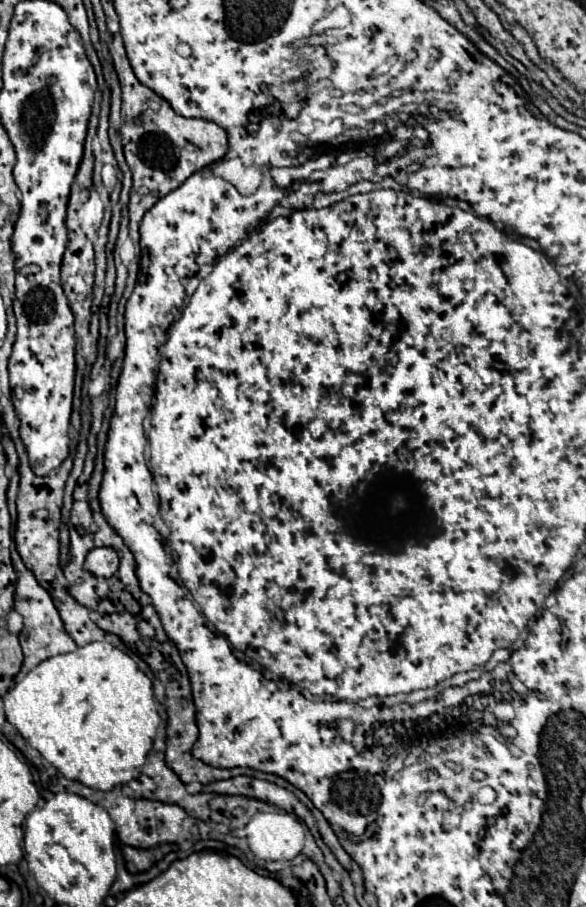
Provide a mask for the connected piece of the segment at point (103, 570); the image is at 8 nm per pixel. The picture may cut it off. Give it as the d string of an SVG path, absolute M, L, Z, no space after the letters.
M102 546L102 548L94 548L88 552L86 562L84 562L86 570L92 572L94 576L102 576L102 578L110 578L118 566L120 566L120 558L116 554L114 548Z

